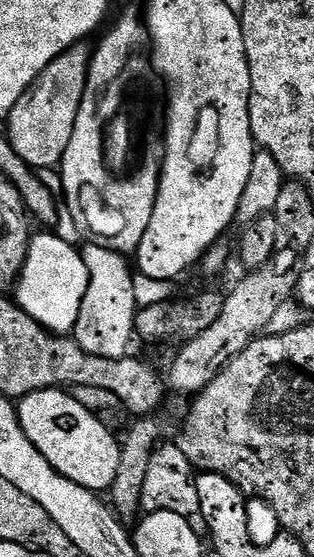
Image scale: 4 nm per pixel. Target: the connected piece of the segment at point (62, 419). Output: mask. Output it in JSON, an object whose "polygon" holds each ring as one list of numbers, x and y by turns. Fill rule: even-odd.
{"polygon":[[63,389,29,393,18,400,19,424,33,441,37,453,69,481,96,493,110,492,117,477,120,440,116,432,105,429,85,405,77,405,74,394],[116,439,116,440,115,440]]}

